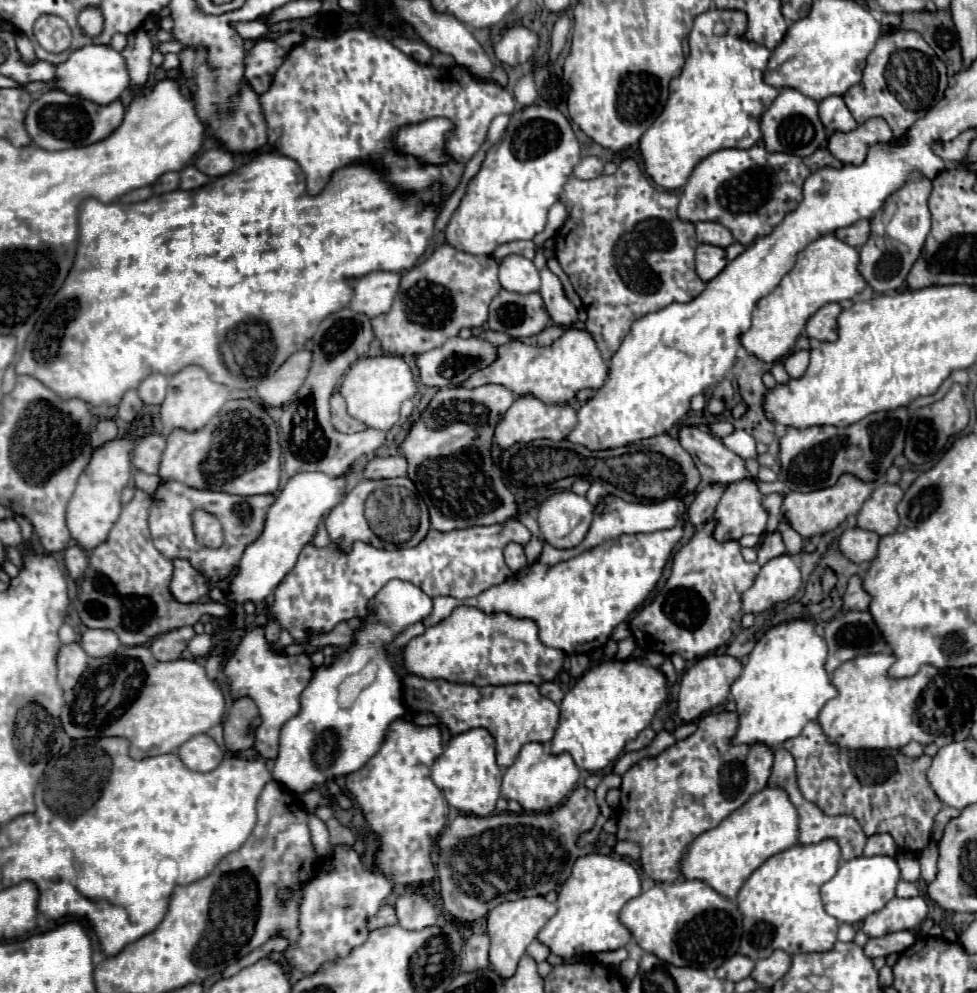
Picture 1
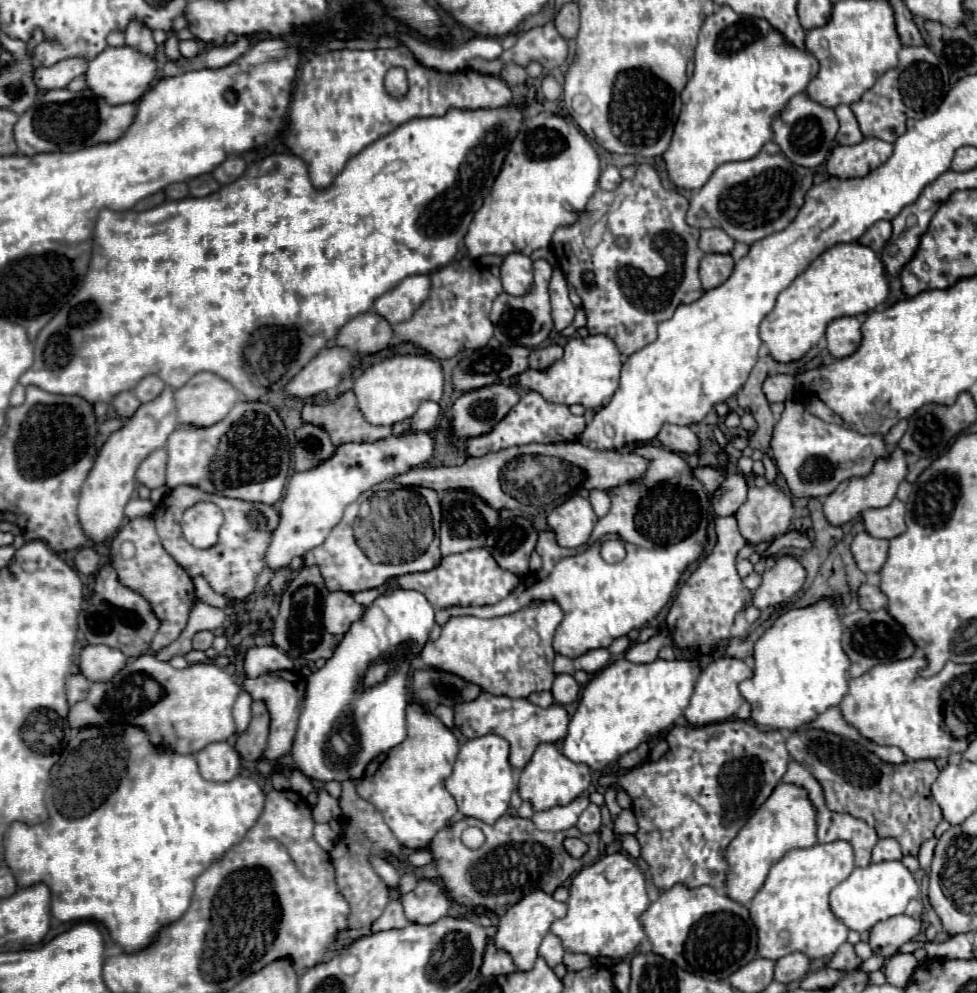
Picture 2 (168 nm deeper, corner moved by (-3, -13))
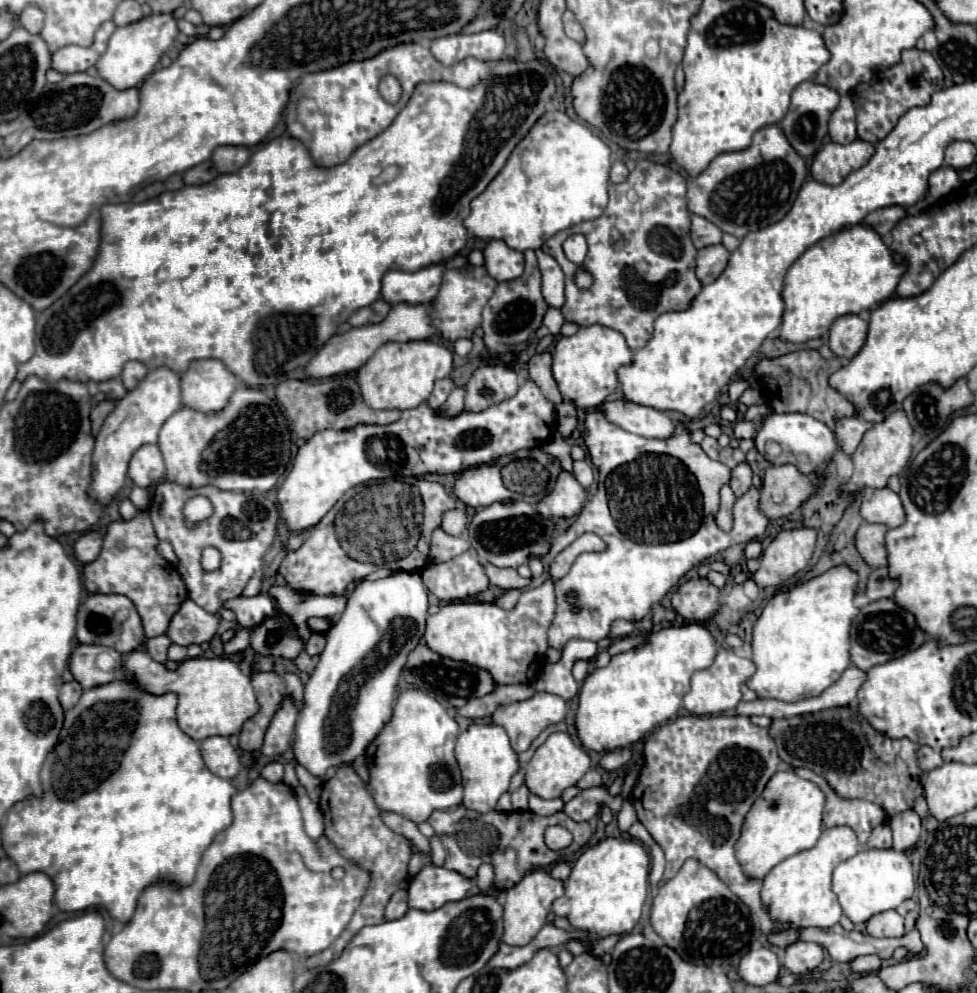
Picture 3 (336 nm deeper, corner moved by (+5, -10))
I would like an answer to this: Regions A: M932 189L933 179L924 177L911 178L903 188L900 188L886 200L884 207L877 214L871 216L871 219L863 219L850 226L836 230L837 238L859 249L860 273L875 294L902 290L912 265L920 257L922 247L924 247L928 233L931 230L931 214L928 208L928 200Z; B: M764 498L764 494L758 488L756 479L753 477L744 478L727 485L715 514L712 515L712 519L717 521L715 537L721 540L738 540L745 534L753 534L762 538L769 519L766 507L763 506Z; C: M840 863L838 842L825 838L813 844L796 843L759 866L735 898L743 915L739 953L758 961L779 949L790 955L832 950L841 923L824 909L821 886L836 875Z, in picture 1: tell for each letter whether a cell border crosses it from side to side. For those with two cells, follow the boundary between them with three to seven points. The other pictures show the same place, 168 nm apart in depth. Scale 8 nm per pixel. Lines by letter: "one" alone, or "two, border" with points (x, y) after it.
A: two, border (870, 219), (870, 234), (859, 249)
B: one
C: one

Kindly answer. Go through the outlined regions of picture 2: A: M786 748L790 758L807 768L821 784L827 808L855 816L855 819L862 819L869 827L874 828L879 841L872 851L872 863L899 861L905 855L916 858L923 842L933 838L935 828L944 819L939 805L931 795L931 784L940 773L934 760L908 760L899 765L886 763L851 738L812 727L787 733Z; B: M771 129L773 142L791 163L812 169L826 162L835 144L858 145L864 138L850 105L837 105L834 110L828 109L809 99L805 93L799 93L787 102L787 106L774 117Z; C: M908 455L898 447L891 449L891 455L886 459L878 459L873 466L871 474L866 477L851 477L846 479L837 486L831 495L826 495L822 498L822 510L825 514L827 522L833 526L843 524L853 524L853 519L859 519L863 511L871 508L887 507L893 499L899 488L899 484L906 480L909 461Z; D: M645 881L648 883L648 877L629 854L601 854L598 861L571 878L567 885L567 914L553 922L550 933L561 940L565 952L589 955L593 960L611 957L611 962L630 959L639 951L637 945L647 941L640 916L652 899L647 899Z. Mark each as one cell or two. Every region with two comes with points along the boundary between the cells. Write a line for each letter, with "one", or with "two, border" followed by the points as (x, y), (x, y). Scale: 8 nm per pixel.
A: two, border (879, 839), (883, 837), (893, 838), (904, 855)
B: two, border (834, 110), (833, 112), (838, 123), (833, 139), (835, 143)
C: one
D: one

